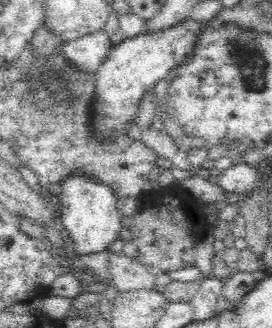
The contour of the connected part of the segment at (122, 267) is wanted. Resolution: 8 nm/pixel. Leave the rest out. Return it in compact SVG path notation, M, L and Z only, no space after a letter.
M122 251L107 253L107 262L109 264L109 285L113 285L119 292L132 290L155 290L155 280L157 277L149 272L148 266L140 263L135 257L129 257Z

